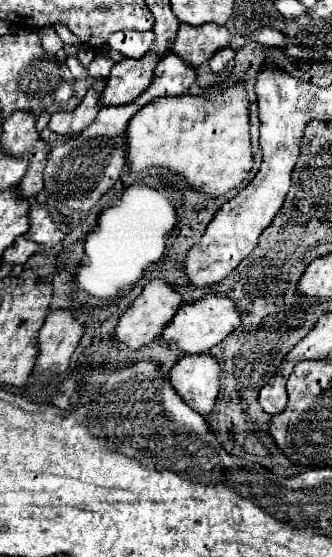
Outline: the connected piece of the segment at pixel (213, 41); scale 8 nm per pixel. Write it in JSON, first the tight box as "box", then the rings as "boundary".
{"box":[170,23,230,67],"boundary":[[[182,23],[170,51],[176,53],[180,59],[188,61],[188,65],[198,67],[228,43],[230,43],[230,33],[224,25],[208,23],[208,25],[192,27]]]}

